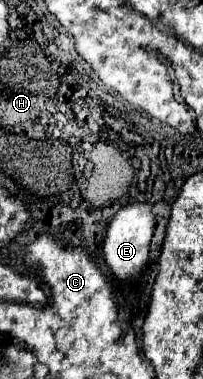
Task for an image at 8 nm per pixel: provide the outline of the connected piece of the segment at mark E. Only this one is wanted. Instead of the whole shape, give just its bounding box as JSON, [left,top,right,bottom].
[103,203,155,283]

